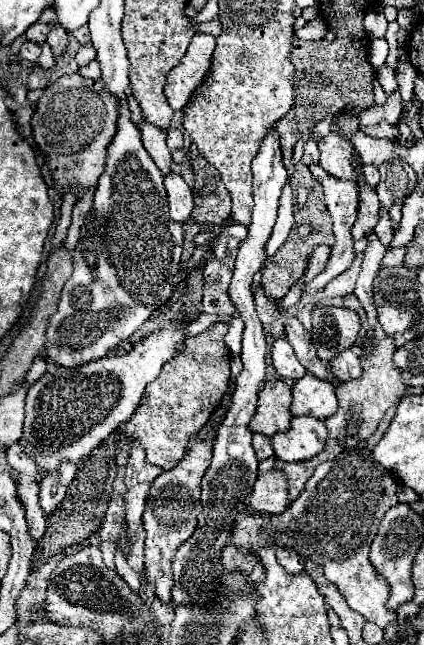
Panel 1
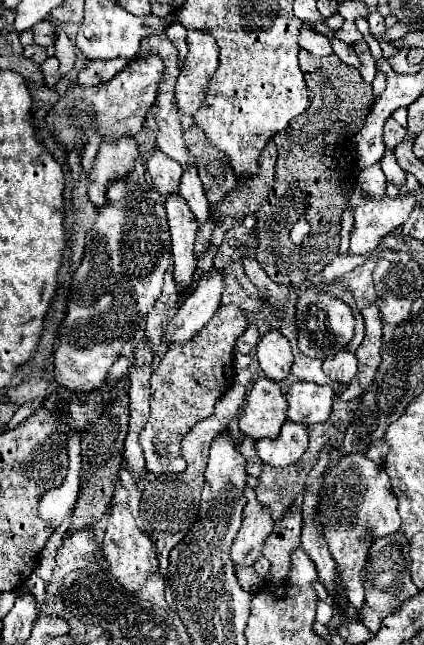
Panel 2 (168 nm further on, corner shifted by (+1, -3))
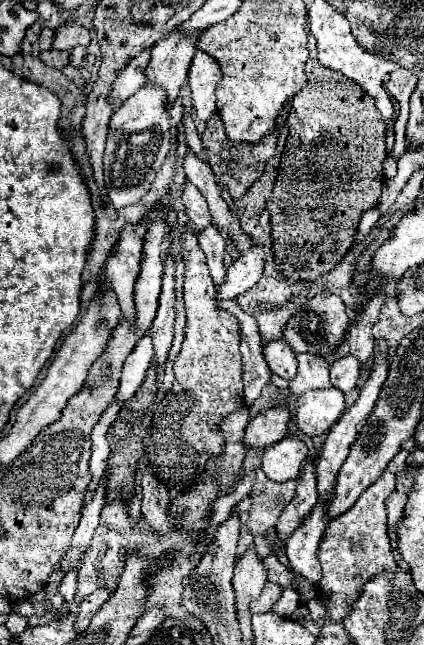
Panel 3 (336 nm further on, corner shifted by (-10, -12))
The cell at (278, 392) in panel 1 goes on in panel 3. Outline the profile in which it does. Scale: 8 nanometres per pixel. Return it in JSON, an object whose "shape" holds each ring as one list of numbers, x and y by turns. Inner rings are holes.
{"shape":[[270,408,252,418,244,432,244,446,248,448,266,448,270,444,280,442,288,434,290,414,282,408]]}

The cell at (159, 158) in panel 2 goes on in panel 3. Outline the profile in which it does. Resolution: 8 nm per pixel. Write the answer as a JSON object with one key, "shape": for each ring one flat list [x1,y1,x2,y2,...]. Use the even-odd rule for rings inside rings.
{"shape":[[190,182,184,184,182,202,184,202,186,212,188,212,188,216,190,216,192,230,200,232,204,226,212,224,212,222,210,222,210,214,208,214,208,204,206,204,204,196,194,188,194,184,190,184]]}

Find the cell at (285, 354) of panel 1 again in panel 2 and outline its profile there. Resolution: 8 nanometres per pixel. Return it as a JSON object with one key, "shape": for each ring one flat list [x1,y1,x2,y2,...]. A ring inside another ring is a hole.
{"shape":[[273,329,269,333,265,333,257,345,257,359,269,379,285,381,289,377,291,365,293,365,291,345,289,345,287,337]]}

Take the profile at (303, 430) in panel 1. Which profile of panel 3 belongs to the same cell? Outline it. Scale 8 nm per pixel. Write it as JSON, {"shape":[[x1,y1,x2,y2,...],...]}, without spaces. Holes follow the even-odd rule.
{"shape":[[288,436,264,450,262,470,274,482,294,480,300,474,300,466,306,460,306,454,306,444]]}

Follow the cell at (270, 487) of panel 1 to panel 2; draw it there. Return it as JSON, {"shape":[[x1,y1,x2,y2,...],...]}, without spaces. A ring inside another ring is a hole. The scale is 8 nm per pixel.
{"shape":[[245,489,247,507,243,511,243,525,233,539,231,559,237,565,253,565,257,557,263,553,263,543,275,527,271,511,261,505,255,497,253,489]]}

